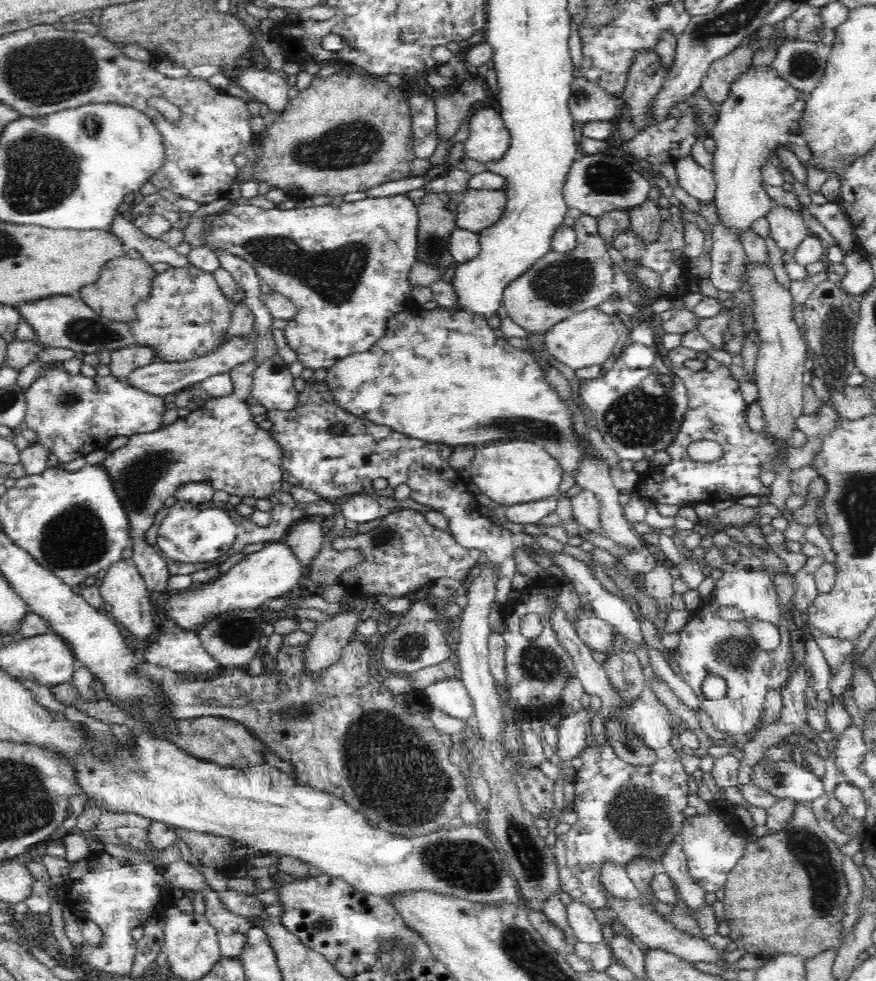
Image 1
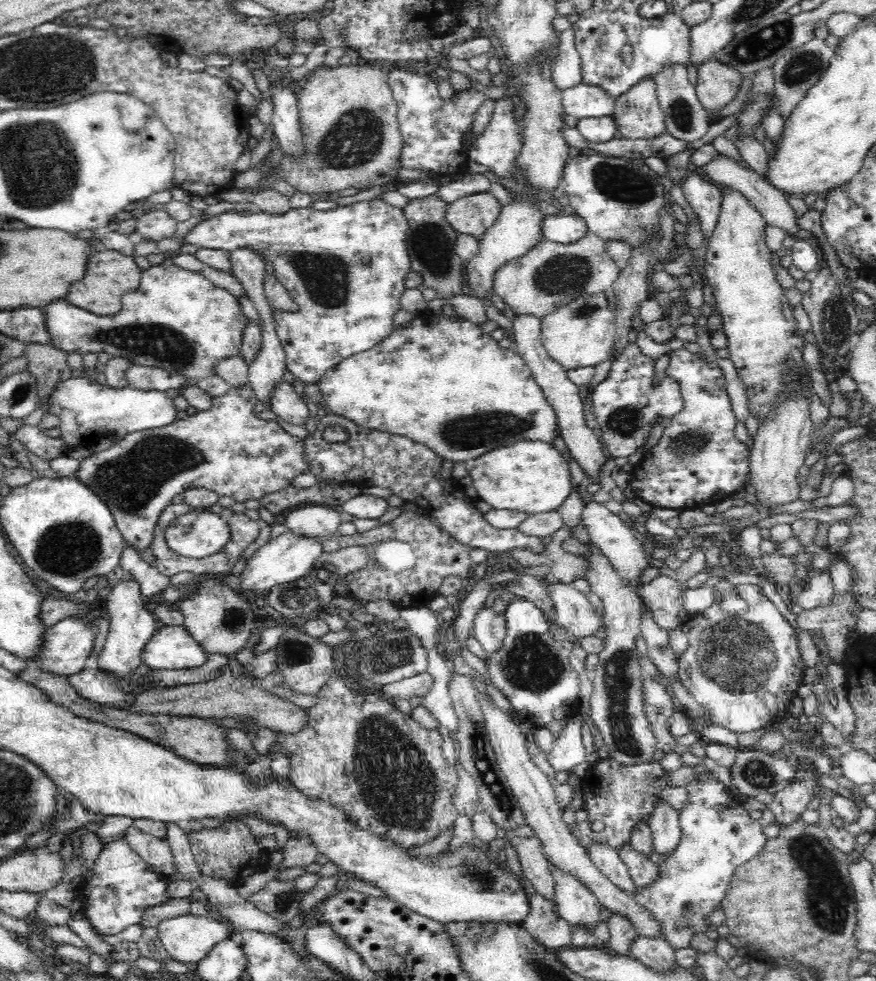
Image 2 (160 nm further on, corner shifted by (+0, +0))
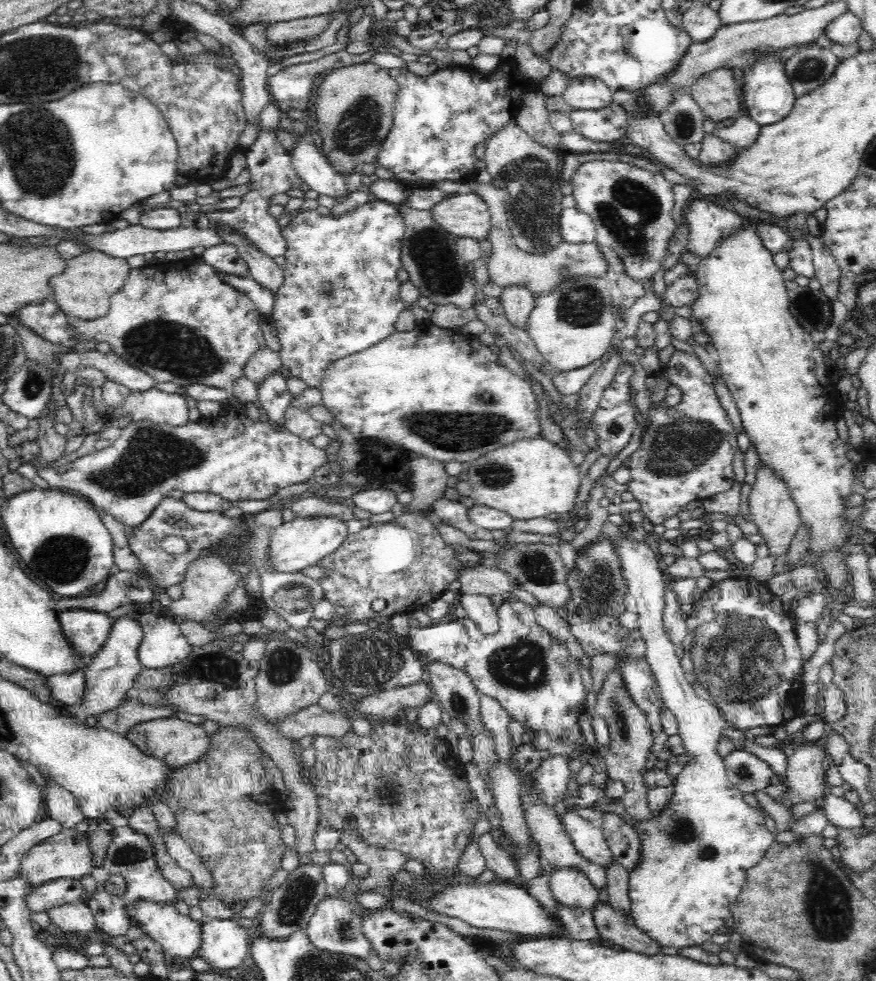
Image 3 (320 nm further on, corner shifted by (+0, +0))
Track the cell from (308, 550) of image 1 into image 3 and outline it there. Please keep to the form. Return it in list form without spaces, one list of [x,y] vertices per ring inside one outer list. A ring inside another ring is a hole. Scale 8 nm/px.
[[[302,494],[300,499],[292,502],[290,508],[298,518],[332,516],[345,521],[354,518],[350,505],[329,502],[326,498],[312,494]]]

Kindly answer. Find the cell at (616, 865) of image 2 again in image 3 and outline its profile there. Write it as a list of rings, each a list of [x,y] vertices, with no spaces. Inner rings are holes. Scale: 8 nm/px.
[[[569,810],[561,816],[564,819],[565,830],[578,854],[587,862],[608,868],[615,857],[611,853],[609,842],[603,835],[603,829],[592,821],[588,821],[578,810]]]

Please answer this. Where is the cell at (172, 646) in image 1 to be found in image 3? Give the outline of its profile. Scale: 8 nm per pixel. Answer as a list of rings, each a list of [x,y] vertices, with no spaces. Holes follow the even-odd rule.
[[[150,612],[140,618],[143,639],[138,645],[138,656],[143,667],[149,669],[164,669],[185,660],[193,650],[193,645],[187,635],[187,628],[172,621],[170,618],[156,616]]]

